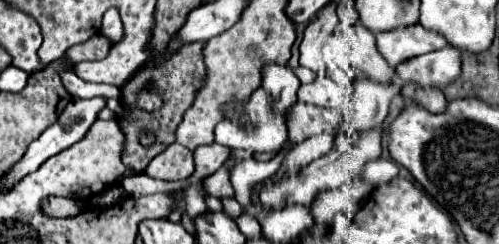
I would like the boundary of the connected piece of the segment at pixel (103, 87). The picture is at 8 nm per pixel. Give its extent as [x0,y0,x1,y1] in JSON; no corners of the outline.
[60,71,108,99]

